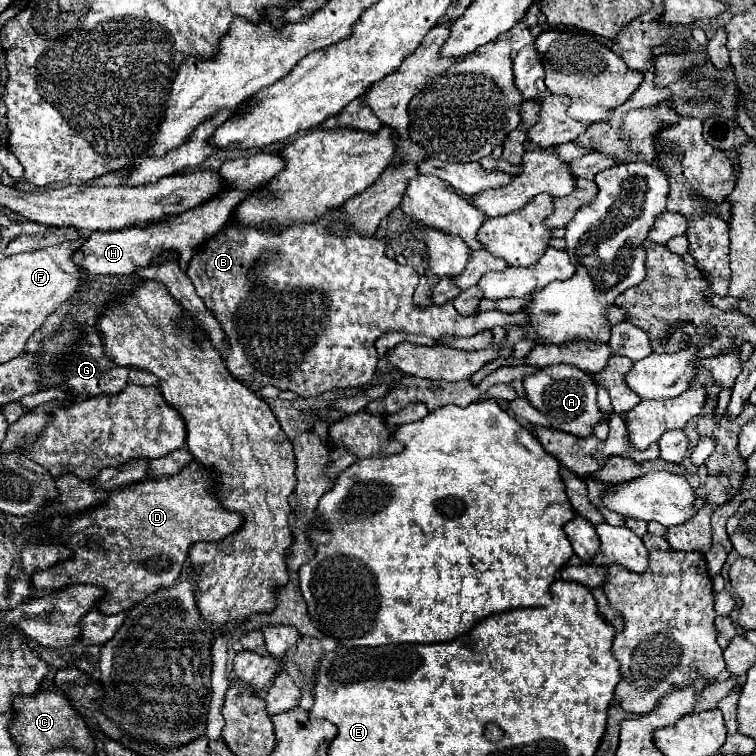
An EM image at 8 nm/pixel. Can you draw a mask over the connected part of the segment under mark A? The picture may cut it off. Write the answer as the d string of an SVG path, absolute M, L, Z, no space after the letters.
M550 365L540 369L536 375L530 375L524 379L524 389L528 395L528 401L548 417L548 421L554 425L554 429L576 435L576 437L590 437L592 427L604 419L604 413L600 411L596 403L596 383L590 377L590 373L582 371L576 365Z

